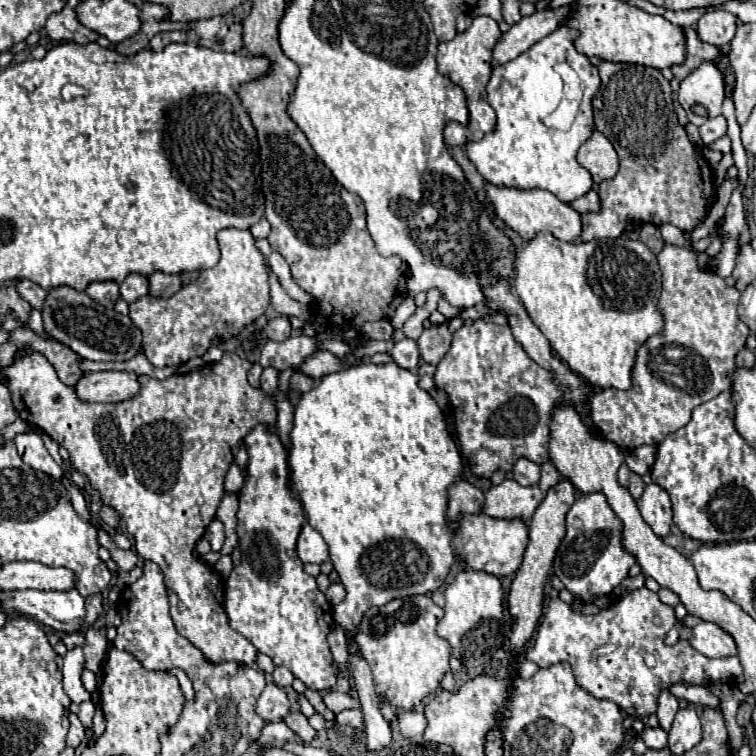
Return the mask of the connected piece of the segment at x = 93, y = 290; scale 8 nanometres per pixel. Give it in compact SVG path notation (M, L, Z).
M100 281L100 283L90 283L86 293L100 305L104 307L114 307L114 303L120 299L120 287L116 281Z

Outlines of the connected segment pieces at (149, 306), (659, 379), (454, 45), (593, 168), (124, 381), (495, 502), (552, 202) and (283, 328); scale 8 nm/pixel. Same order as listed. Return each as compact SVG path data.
M222 229L218 231L216 239L222 253L218 265L200 271L196 281L184 285L178 293L174 293L168 299L152 297L148 293L130 305L130 319L142 331L142 337L144 337L144 355L158 369L176 367L180 363L186 363L192 357L202 357L210 347L218 345L218 341L236 337L248 323L264 315L266 307L270 305L268 275L266 275L266 265L264 265L266 257L254 247L254 237L250 235L250 231Z
M666 245L658 253L658 265L662 273L662 295L658 301L658 311L662 313L664 327L638 349L632 369L632 389L600 389L592 399L594 425L604 439L616 443L620 449L658 445L668 433L684 427L690 421L694 407L714 399L722 391L728 391L730 379L726 375L736 367L734 357L744 347L748 335L746 323L738 317L740 291L736 287L728 287L714 271L700 269L698 257L692 249Z
M474 17L472 25L464 31L458 33L452 41L444 41L438 45L438 53L436 53L436 63L438 63L438 71L448 77L452 83L460 85L466 93L466 101L468 101L468 125L460 125L456 121L448 121L444 127L444 141L446 145L452 147L462 147L466 141L480 141L486 133L494 131L496 125L496 113L494 109L488 105L484 93L486 93L486 85L490 79L490 57L492 57L492 47L498 41L498 23L490 17Z
M594 131L592 137L578 149L578 161L590 171L594 183L612 179L618 171L618 155L600 131Z
M128 371L84 373L76 385L76 393L82 401L118 403L136 397L136 393L140 393L140 383L138 375Z
M506 479L486 493L482 513L494 519L528 521L536 507L542 503L542 499L544 493L540 491L538 485L524 487L514 479Z
M484 183L486 197L494 209L494 215L512 231L516 231L524 241L530 241L536 233L550 233L560 241L576 241L582 231L580 213L570 209L564 201L544 189L514 189L514 187L498 187L492 183Z
M276 317L276 319L270 319L266 329L264 329L264 335L272 341L286 341L290 335L292 335L292 327L290 327L290 321L288 317Z

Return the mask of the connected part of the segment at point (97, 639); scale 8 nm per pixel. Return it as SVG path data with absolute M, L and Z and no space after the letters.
M90 627L88 643L82 647L84 649L84 657L86 657L86 669L98 673L102 669L104 659L106 659L108 647L110 647L110 641L106 637L106 629Z

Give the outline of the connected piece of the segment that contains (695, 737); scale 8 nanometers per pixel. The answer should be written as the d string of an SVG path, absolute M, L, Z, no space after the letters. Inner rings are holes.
M688 705L686 709L680 709L676 713L676 719L672 723L672 729L668 731L668 747L674 755L682 755L690 751L694 745L698 745L702 737L702 725L696 709Z

